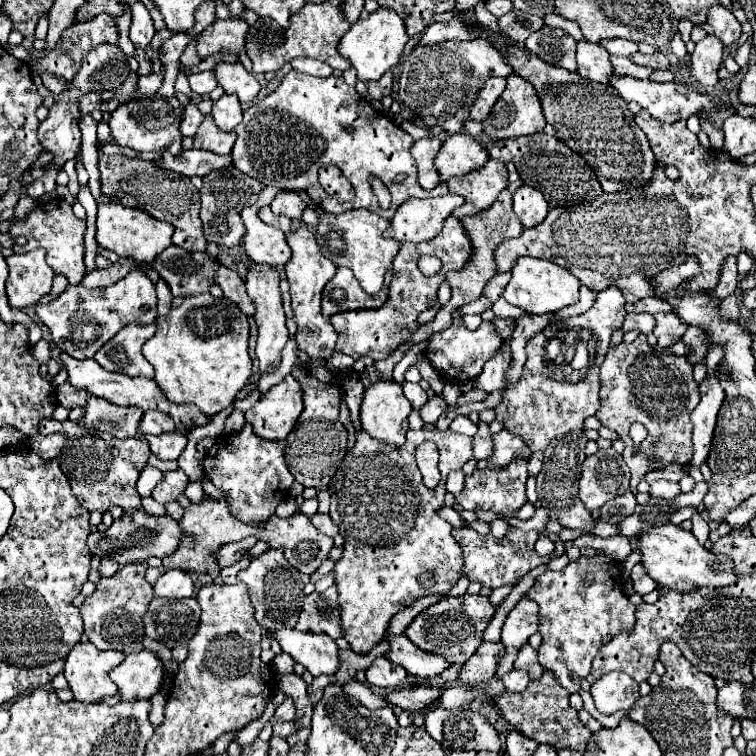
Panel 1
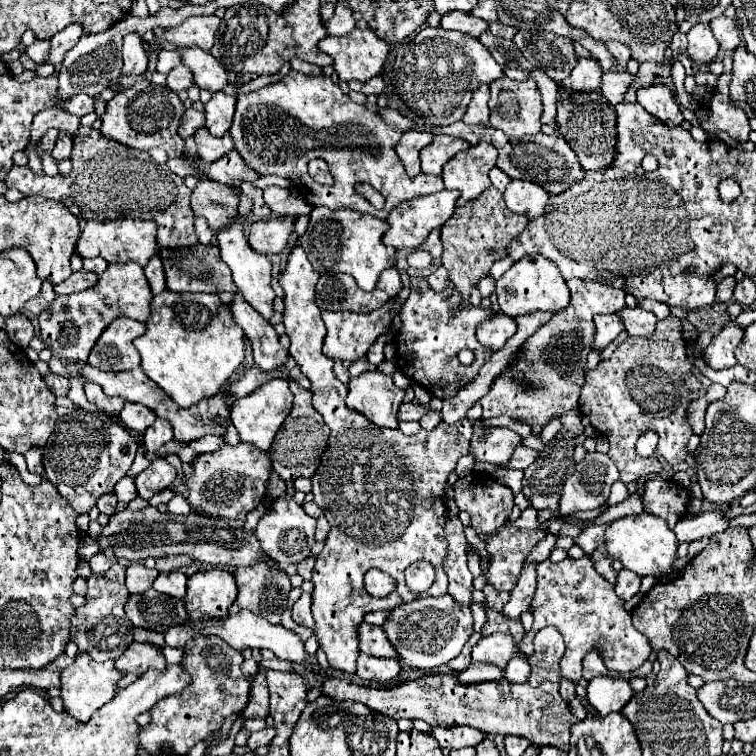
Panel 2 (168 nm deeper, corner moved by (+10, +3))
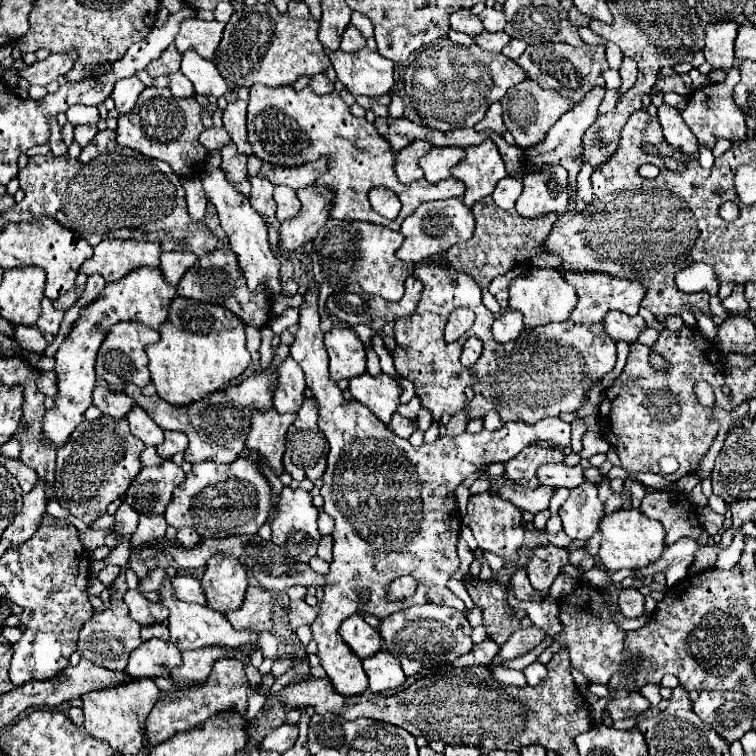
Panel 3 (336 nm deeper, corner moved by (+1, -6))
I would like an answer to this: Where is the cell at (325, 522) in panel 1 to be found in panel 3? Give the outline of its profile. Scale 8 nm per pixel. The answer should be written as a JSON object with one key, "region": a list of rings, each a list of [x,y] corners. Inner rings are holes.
{"region":[[[323,535],[321,543],[319,543],[319,549],[317,549],[317,555],[323,557],[325,561],[331,561],[331,549],[333,549],[333,537],[331,535]]]}

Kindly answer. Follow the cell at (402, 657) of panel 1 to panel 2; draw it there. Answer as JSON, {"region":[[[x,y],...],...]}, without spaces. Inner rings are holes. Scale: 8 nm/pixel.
{"region":[[[362,622],[358,626],[358,642],[360,642],[360,652],[370,654],[370,656],[394,656],[398,660],[398,654],[394,652],[394,646],[386,640],[386,634],[382,632],[380,626],[370,626]]]}

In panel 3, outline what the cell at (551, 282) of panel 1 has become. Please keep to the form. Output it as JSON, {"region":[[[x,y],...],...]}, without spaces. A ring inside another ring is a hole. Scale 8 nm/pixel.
{"region":[[[531,267],[529,271],[517,275],[509,285],[509,307],[523,315],[527,327],[541,327],[555,321],[565,321],[569,313],[575,309],[579,297],[575,287],[569,285],[557,269],[541,269]]]}

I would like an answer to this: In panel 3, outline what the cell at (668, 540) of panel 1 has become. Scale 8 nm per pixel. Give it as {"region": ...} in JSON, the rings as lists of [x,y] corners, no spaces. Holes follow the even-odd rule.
{"region":[[[625,509],[617,511],[611,515],[605,515],[603,521],[599,523],[599,529],[603,533],[601,547],[599,547],[599,559],[601,565],[607,571],[617,571],[617,569],[641,569],[651,563],[655,563],[663,549],[665,549],[665,529],[659,521],[645,517],[639,509]]]}

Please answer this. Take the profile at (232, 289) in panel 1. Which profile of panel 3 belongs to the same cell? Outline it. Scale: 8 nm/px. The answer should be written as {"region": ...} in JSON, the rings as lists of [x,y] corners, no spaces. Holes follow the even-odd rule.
{"region":[[[287,357],[277,369],[277,387],[273,391],[273,407],[279,413],[299,411],[299,405],[303,401],[303,389],[305,389],[303,371],[299,369],[299,363],[293,357]]]}

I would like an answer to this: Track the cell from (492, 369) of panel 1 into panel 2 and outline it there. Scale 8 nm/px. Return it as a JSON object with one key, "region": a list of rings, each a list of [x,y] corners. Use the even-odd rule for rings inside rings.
{"region":[[[498,312],[478,326],[476,336],[482,346],[488,346],[492,352],[498,352],[504,346],[504,342],[514,336],[514,332],[516,332],[514,318]]]}

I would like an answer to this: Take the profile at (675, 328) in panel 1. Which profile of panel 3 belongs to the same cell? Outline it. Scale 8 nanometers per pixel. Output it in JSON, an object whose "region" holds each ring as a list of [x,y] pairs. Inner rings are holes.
{"region":[[[619,311],[607,313],[607,317],[603,319],[603,325],[611,339],[625,341],[625,343],[635,343],[639,339],[639,335],[647,329],[647,323],[643,321],[641,315],[629,317]]]}

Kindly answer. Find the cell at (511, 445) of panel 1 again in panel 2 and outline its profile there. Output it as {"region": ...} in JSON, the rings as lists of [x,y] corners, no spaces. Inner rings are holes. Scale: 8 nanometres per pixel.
{"region":[[[520,446],[514,450],[514,456],[508,464],[508,468],[516,468],[516,470],[526,470],[534,460],[538,458],[538,452],[532,450],[532,448],[526,448],[526,446]]]}

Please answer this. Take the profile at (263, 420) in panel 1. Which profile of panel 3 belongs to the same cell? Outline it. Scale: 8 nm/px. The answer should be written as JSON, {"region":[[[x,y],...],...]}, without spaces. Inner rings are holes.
{"region":[[[273,407],[267,411],[253,409],[251,425],[245,445],[267,457],[275,475],[283,473],[283,453],[285,453],[285,433],[295,421],[295,413],[277,413]]]}

